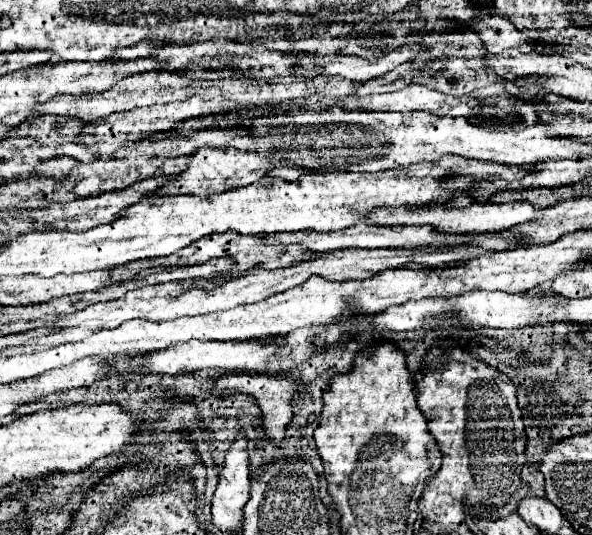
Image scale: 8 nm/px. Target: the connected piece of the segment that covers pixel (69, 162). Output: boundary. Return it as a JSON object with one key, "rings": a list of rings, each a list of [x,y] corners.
{"rings":[[[56,157],[40,167],[36,167],[38,175],[46,175],[46,177],[54,177],[54,179],[62,179],[68,177],[68,173],[74,167],[74,159],[72,157]]]}

